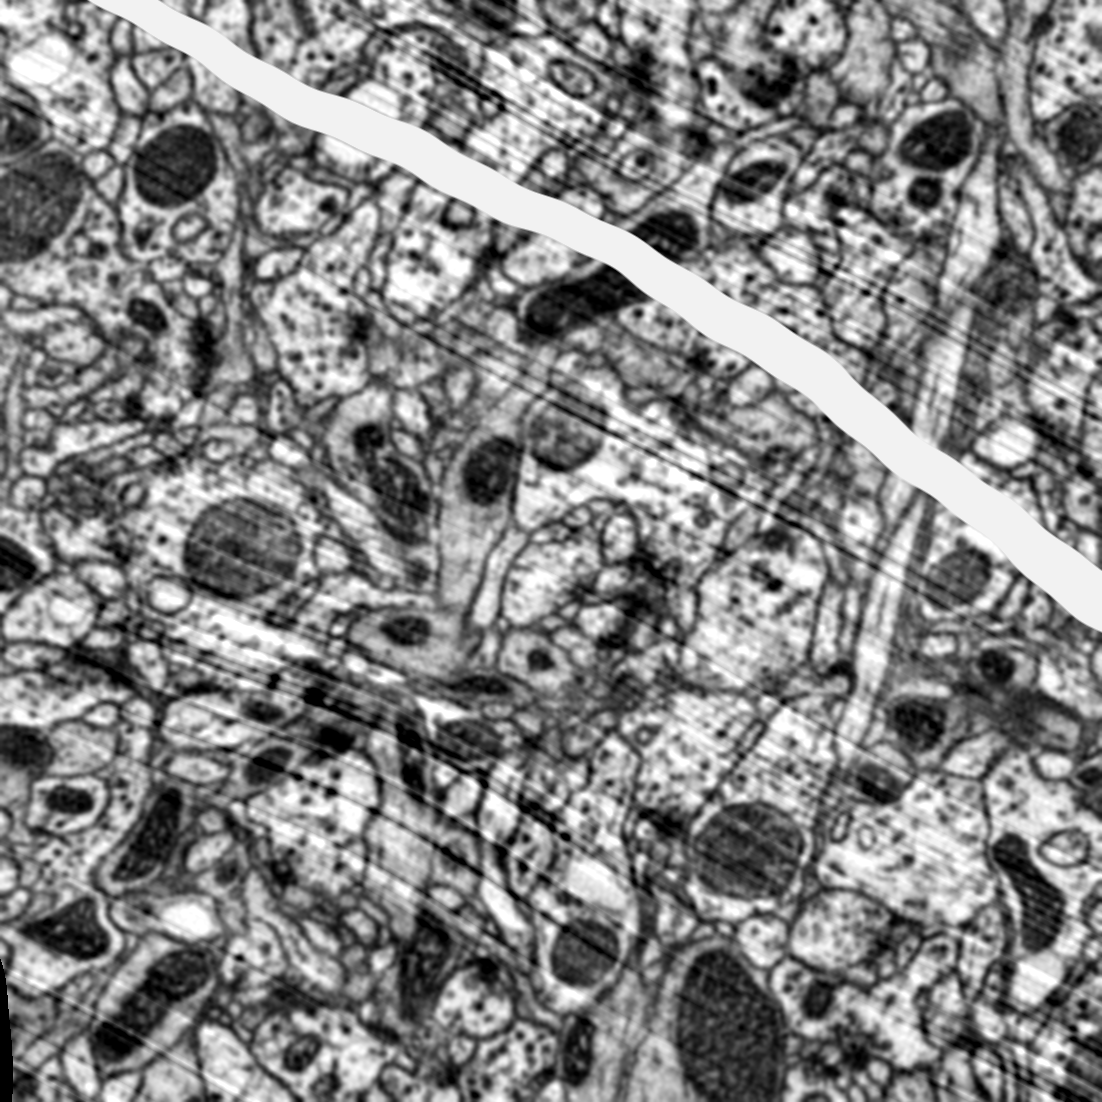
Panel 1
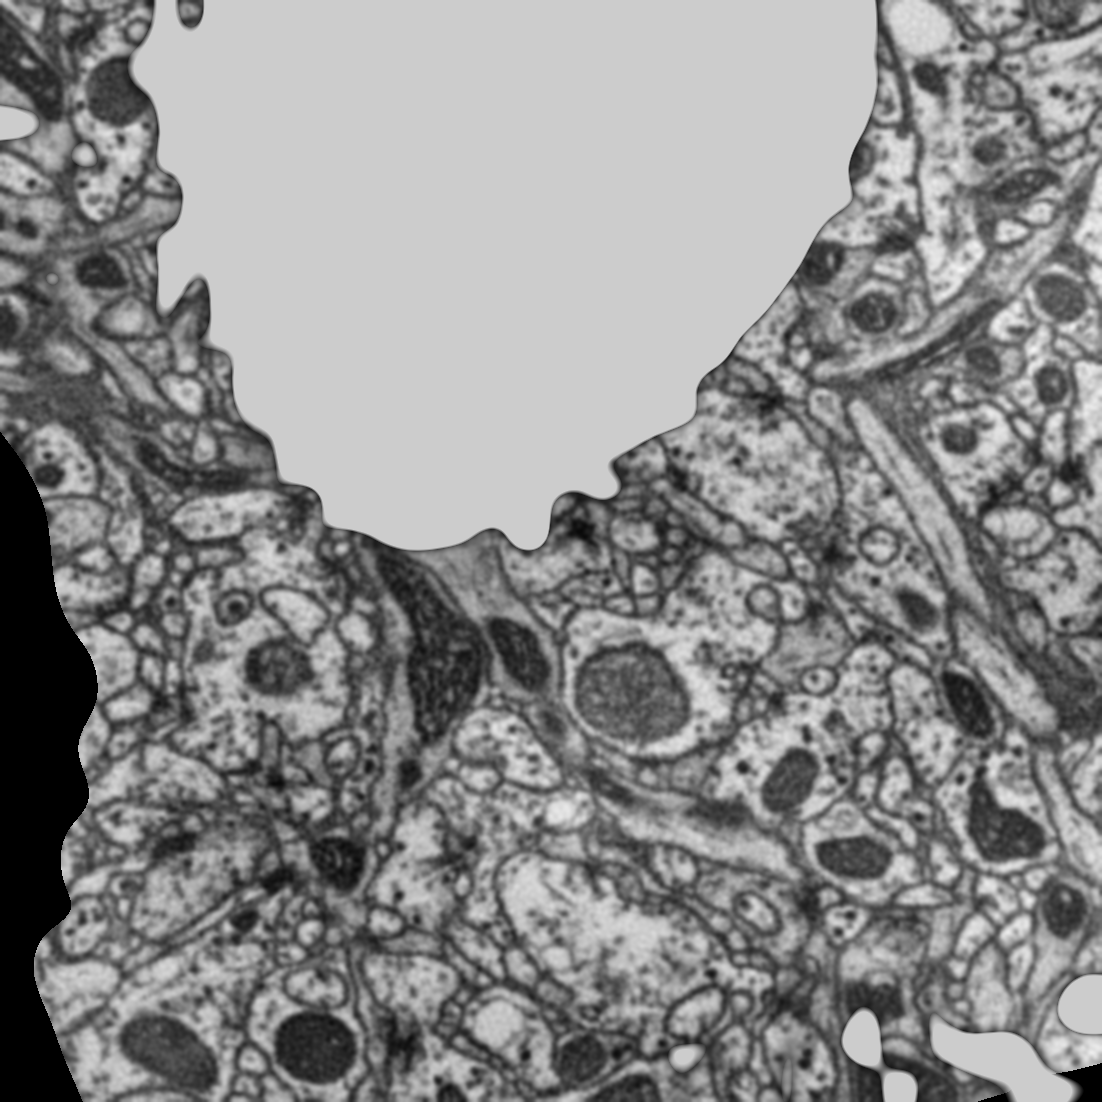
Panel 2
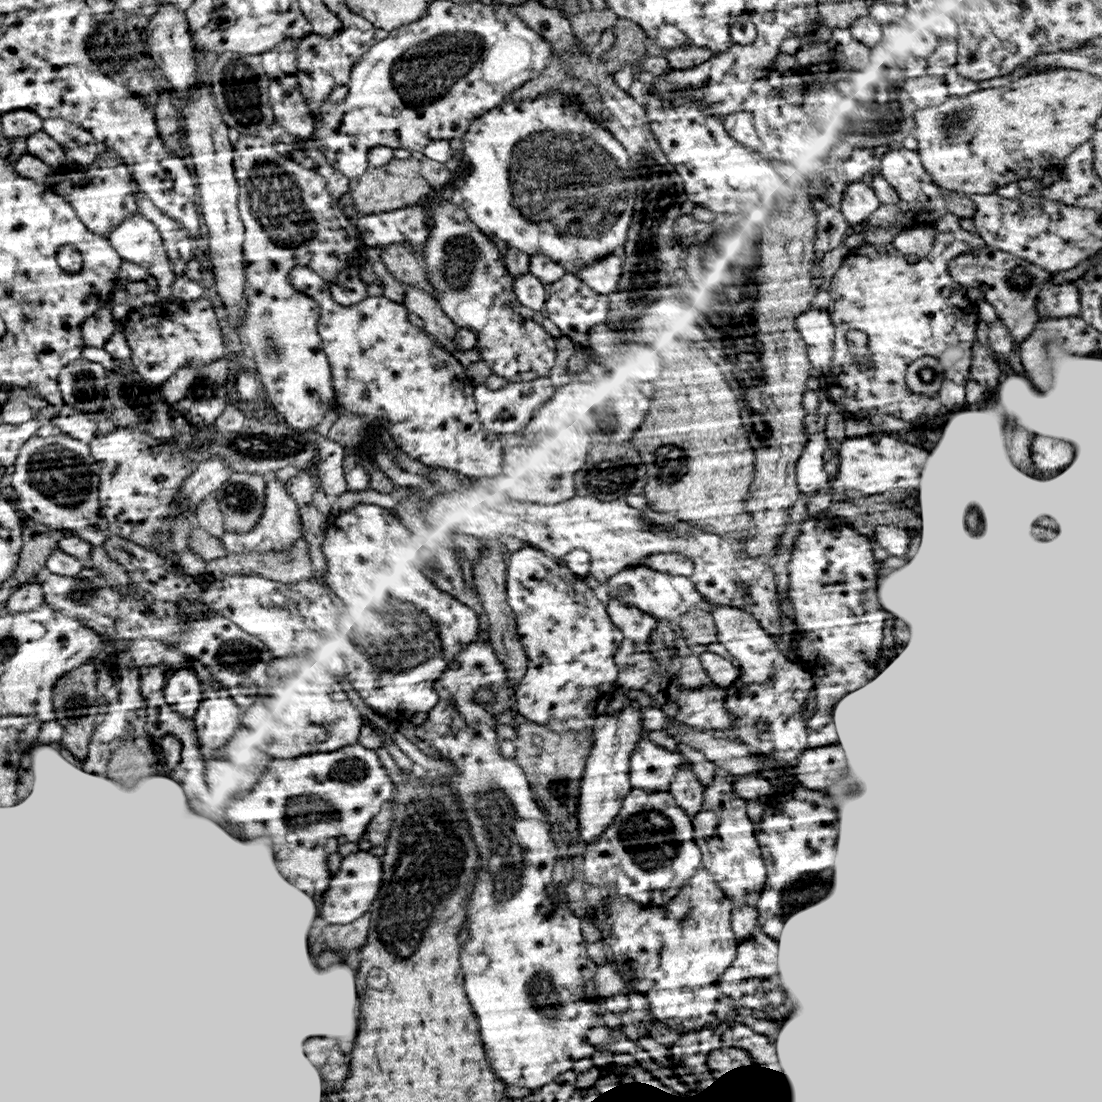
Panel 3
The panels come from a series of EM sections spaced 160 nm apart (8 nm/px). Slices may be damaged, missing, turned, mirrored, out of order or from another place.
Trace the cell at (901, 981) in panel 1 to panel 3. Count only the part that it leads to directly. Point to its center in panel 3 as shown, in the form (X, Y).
(303, 810)

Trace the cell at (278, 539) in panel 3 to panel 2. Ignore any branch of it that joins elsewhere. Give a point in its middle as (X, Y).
(897, 264)

